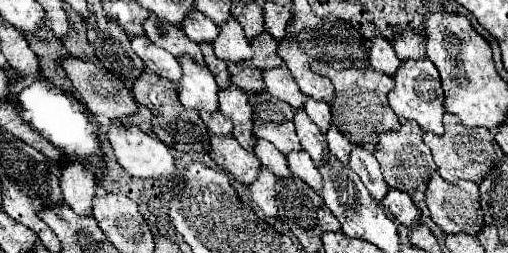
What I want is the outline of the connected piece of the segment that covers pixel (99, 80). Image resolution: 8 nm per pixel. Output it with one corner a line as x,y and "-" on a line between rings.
69,56
63,62
63,68
69,76
69,80
73,82
73,88
79,94
79,100
87,106
87,110
91,110
93,114
103,114
109,118
129,118
133,114
137,114
139,104
133,98
133,92
119,82
119,78
115,78
113,74
109,74
101,64
93,64
93,62
83,62
79,58

